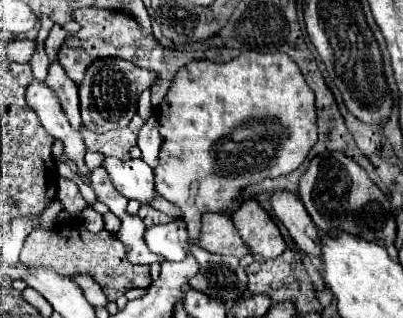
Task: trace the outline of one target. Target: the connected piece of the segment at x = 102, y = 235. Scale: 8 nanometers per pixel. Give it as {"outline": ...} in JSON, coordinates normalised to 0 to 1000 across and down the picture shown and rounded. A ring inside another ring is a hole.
{"outline":[[[171,695],[136,726],[82,726],[57,770],[52,789],[52,821],[62,827],[117,827],[122,840],[132,833],[161,865],[226,865],[251,909],[261,915],[270,947],[285,947],[290,934],[310,928],[320,909],[335,903],[370,903],[375,865],[365,833],[325,833],[310,814],[305,764],[266,726],[226,733],[201,695]]]}

